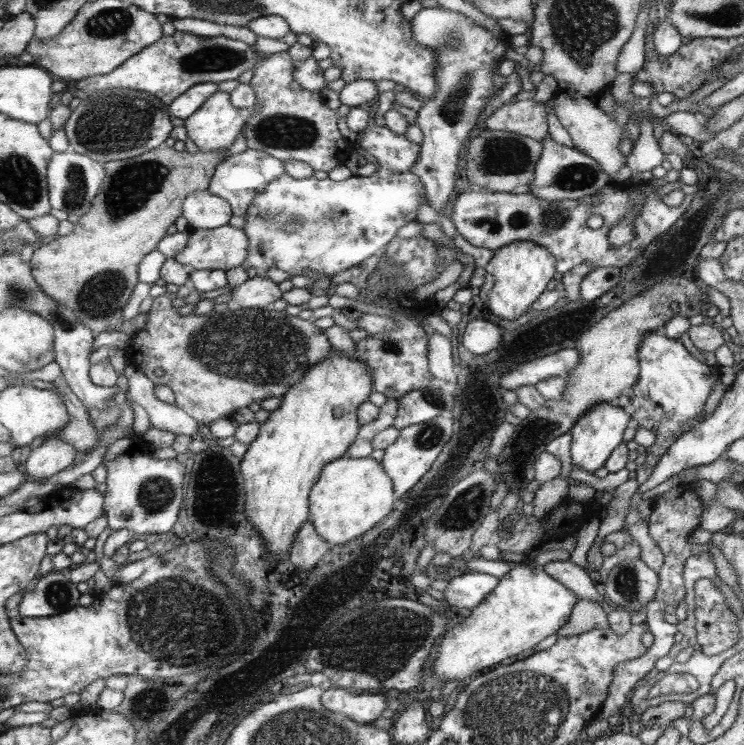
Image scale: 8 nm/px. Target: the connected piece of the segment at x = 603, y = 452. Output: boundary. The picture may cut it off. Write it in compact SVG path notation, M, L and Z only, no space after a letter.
M608 402L594 404L569 430L572 467L583 468L590 474L594 474L598 469L604 467L613 451L622 444L622 434L624 434L624 428L628 426L628 418L630 418L630 414L626 414L618 406L612 406L612 402L610 404Z

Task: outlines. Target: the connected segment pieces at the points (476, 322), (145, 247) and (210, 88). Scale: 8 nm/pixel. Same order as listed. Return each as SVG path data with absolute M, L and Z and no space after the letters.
M478 317L471 320L462 334L462 344L474 354L488 354L502 344L502 328Z
M163 146L162 148L155 148L152 151L142 153L140 156L135 156L124 160L114 160L104 163L106 167L107 176L105 177L104 183L98 192L97 198L92 202L89 212L86 212L78 222L75 224L74 231L67 236L60 236L56 240L52 240L49 244L44 244L44 246L39 246L36 248L34 254L32 254L32 259L29 261L30 268L32 268L32 274L38 282L38 286L46 292L46 294L52 296L58 302L62 304L65 308L72 310L76 314L78 321L81 321L89 330L96 332L110 332L118 331L125 332L133 336L135 334L134 326L131 326L132 322L125 322L122 317L122 308L126 306L136 282L138 282L138 264L154 250L157 250L157 245L166 237L166 230L176 222L176 218L182 215L182 210L184 209L182 205L182 200L185 200L188 195L194 192L206 191L209 189L209 184L212 182L213 174L216 172L217 166L224 162L227 158L226 152L228 149L222 149L218 151L198 151L194 154L185 151L175 150L174 147L170 148Z
M216 82L195 84L184 95L178 96L169 104L168 112L172 116L176 116L176 118L187 119L188 116L192 116L196 111L200 110L206 100L218 91L220 91L219 83Z

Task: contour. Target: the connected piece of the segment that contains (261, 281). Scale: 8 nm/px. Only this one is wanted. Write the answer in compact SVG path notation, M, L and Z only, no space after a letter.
M259 272L257 276L234 287L232 300L228 303L235 308L271 308L273 302L282 298L282 292L278 284L266 276L265 272Z

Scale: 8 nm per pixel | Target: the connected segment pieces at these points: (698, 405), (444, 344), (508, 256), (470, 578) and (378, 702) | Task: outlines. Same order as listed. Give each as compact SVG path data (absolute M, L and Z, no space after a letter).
M662 329L649 332L649 335L645 337L645 342L642 342L640 350L640 378L633 386L629 397L630 404L634 406L632 414L634 420L638 422L638 426L653 432L656 439L655 443L645 452L644 466L637 467L635 470L637 481L640 484L650 479L661 456L670 450L674 441L692 429L690 426L686 426L686 420L692 420L698 414L702 414L708 394L714 390L714 384L720 382L720 372L716 370L716 366L706 366L700 360L696 360L682 346L682 342L668 337Z
M439 332L430 335L429 368L432 370L434 378L444 380L445 383L456 384L457 375L454 373L452 342L450 338Z
M520 241L508 244L494 251L492 260L485 267L485 281L480 287L479 296L485 306L485 312L492 312L500 318L518 318L528 312L534 302L544 294L546 284L552 280L556 272L556 258L548 248L531 241Z
M472 571L458 574L448 580L446 589L437 595L446 600L450 606L472 610L485 602L499 582L500 578L494 575Z
M330 688L322 694L322 705L326 708L346 714L350 719L363 724L373 724L390 704L394 702L386 700L386 693L356 695L348 689Z

